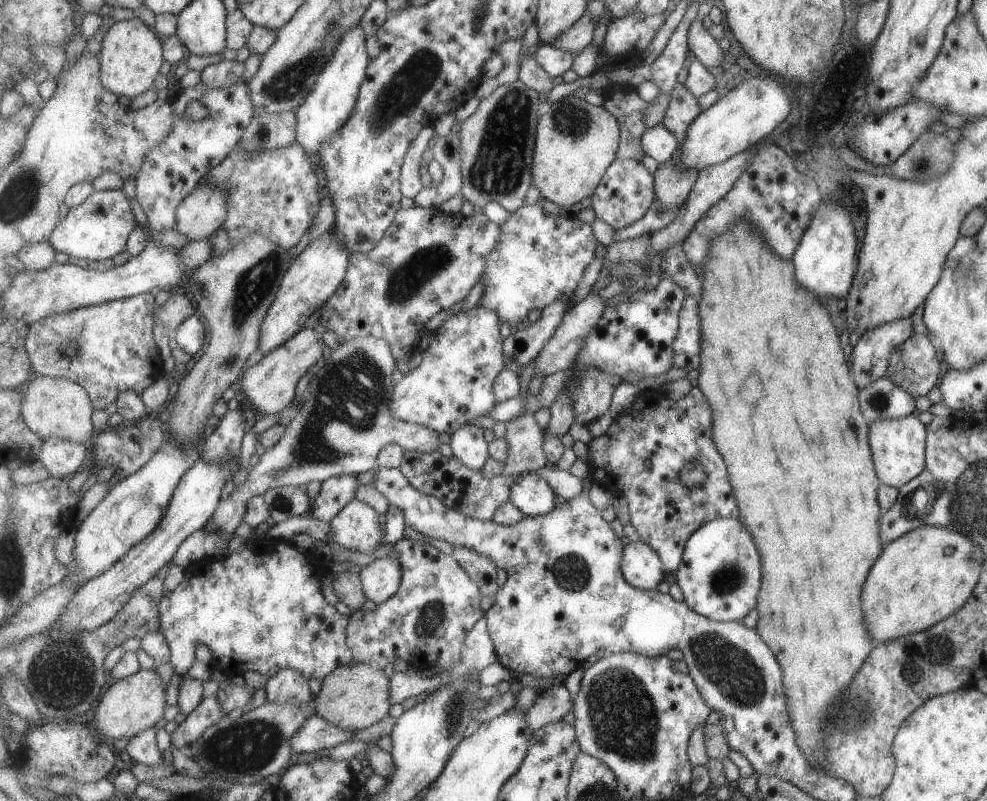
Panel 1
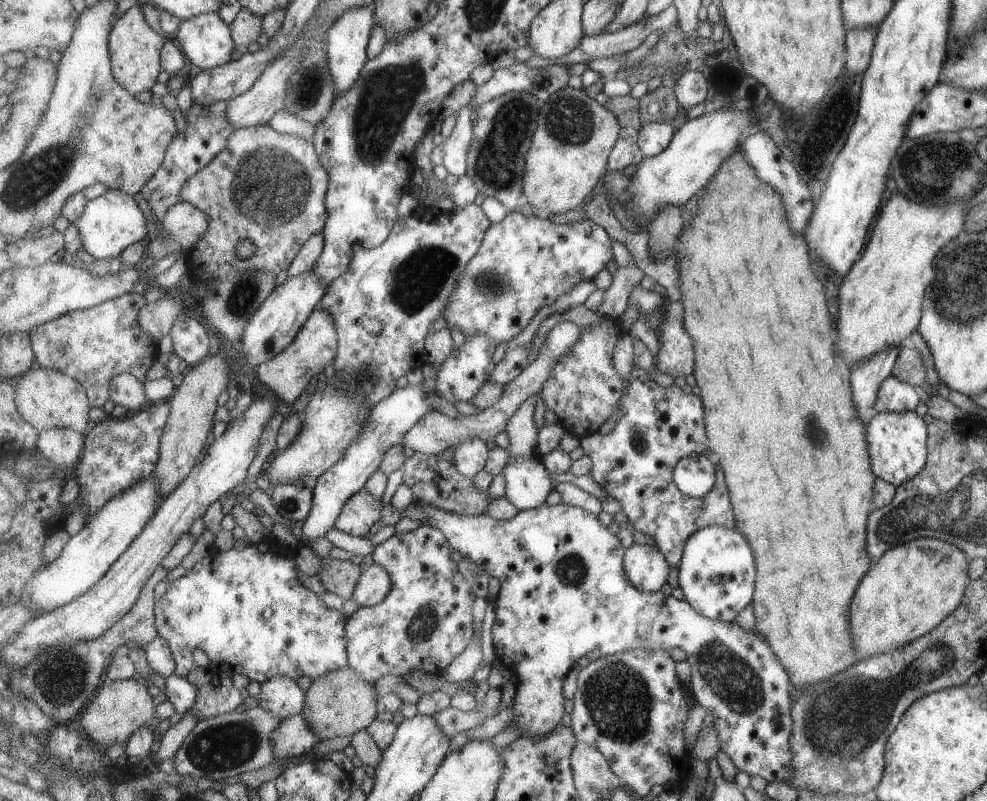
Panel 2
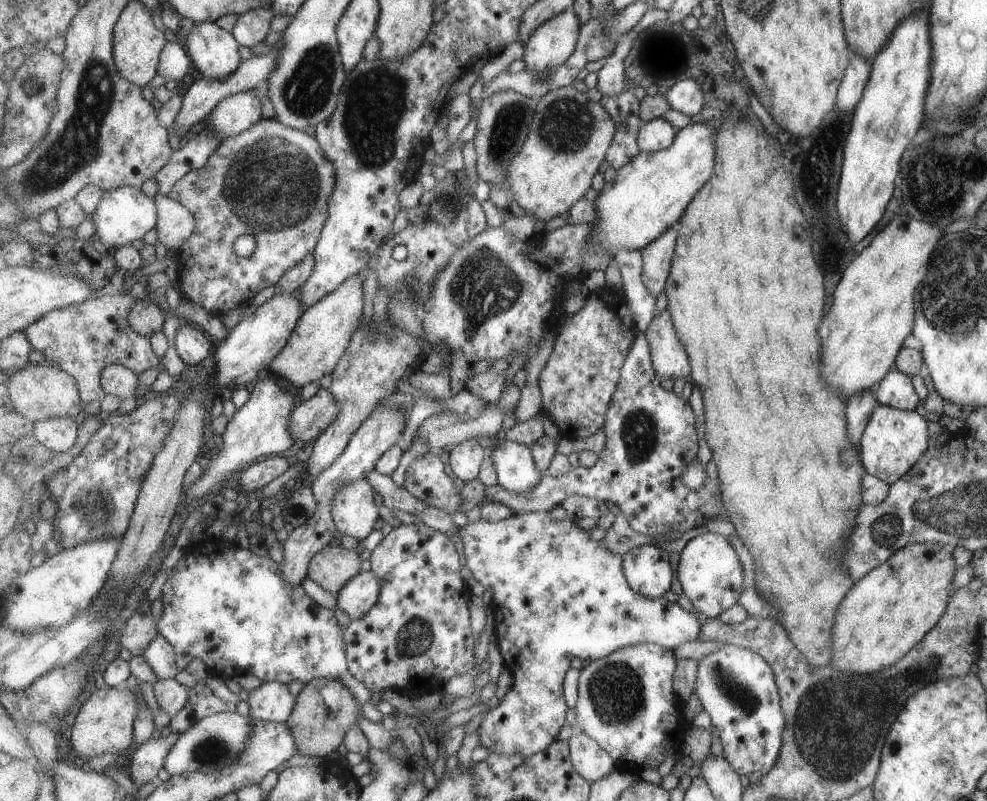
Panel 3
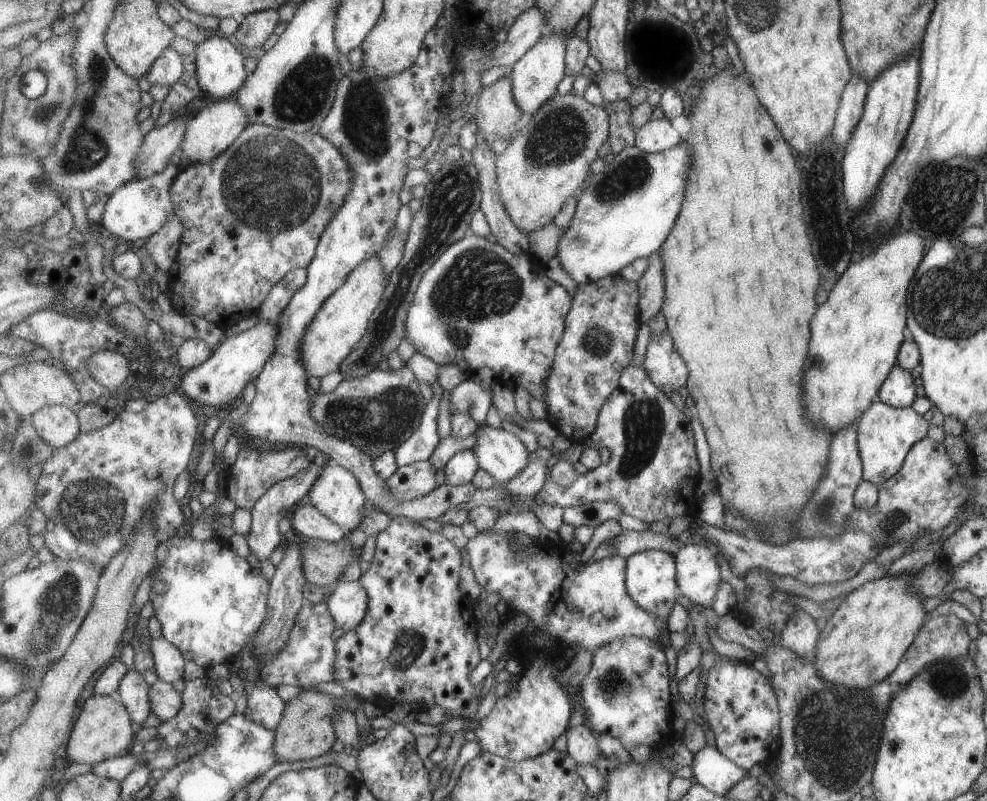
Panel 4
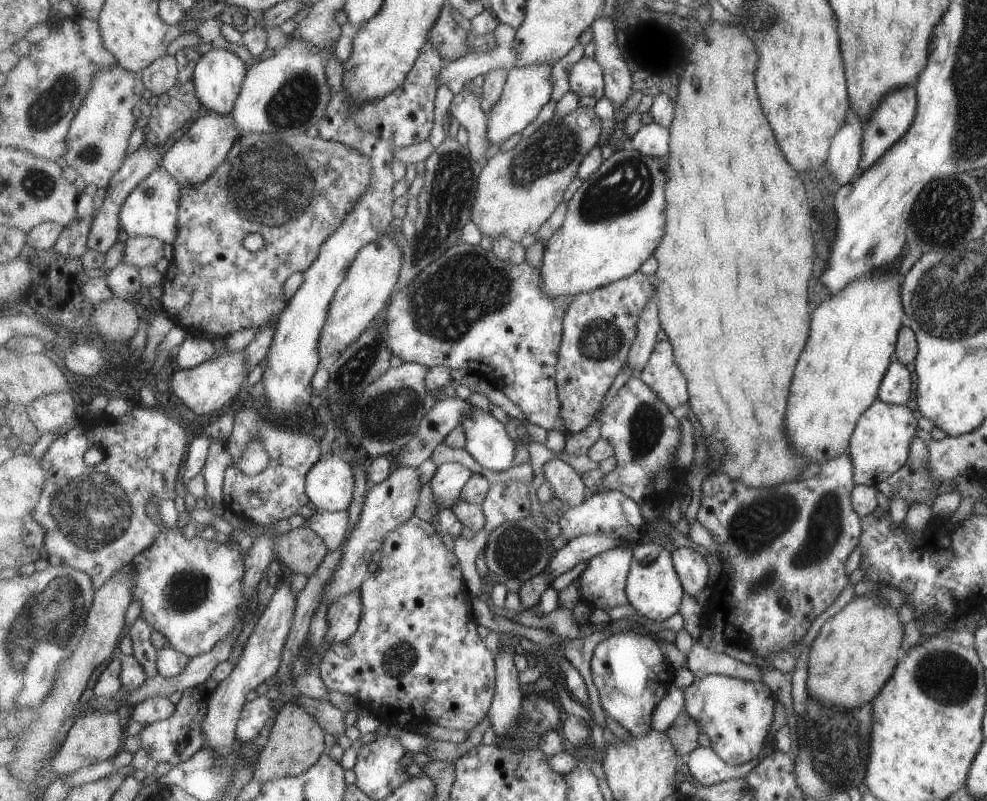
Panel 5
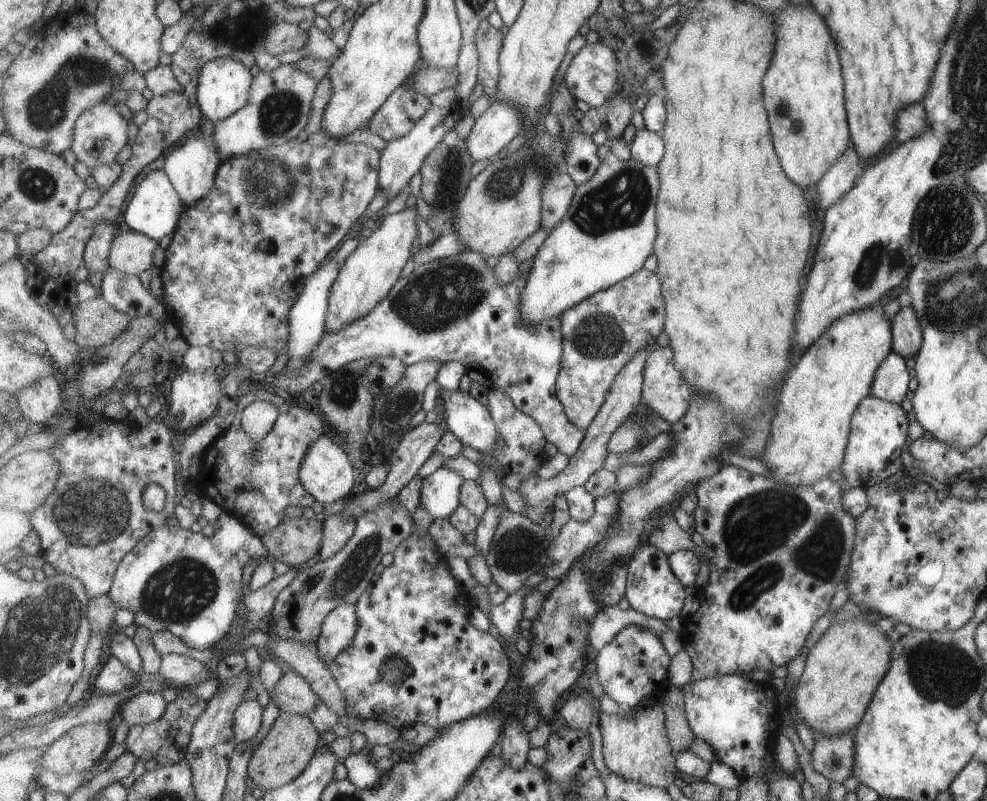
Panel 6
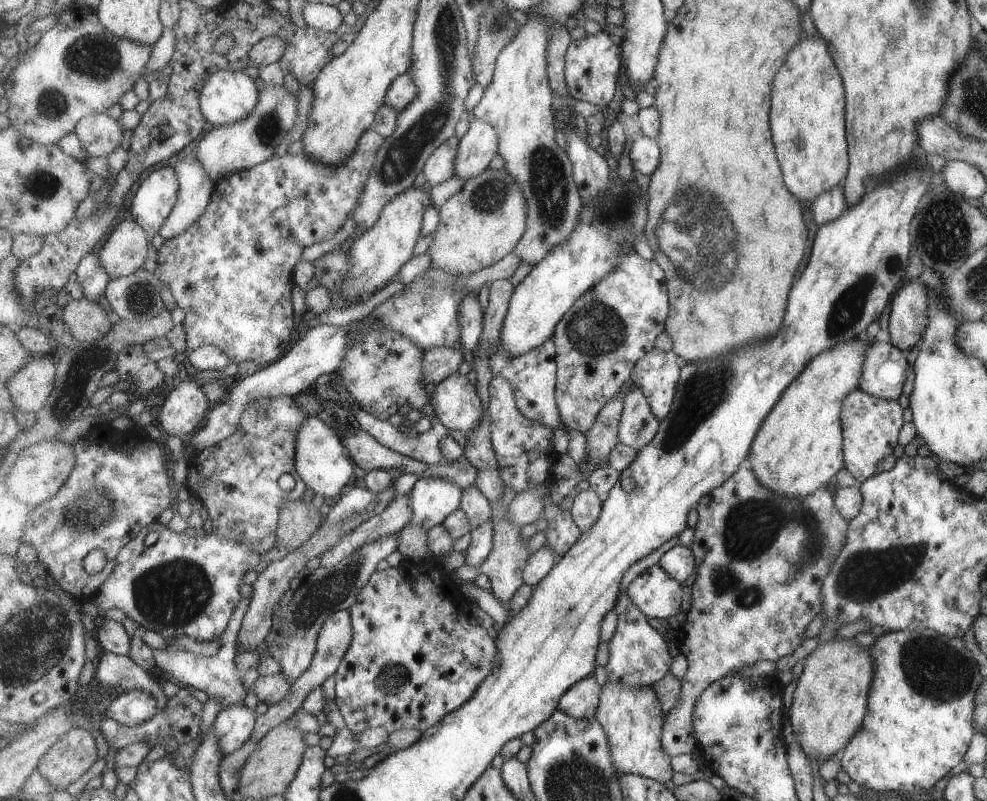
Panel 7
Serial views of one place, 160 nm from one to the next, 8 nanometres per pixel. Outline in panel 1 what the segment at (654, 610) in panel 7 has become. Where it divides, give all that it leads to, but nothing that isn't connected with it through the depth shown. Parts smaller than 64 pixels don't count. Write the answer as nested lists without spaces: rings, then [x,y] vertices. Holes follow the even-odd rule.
[[[641,540],[626,545],[622,572],[629,584],[644,590],[656,590],[667,574],[659,554]]]

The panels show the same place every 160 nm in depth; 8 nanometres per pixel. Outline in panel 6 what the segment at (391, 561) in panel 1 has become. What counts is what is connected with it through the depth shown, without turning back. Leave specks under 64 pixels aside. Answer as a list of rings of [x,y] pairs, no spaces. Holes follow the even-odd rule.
[[[351,603],[339,605],[326,616],[317,643],[319,654],[328,667],[354,642],[360,626],[358,620],[358,608]]]

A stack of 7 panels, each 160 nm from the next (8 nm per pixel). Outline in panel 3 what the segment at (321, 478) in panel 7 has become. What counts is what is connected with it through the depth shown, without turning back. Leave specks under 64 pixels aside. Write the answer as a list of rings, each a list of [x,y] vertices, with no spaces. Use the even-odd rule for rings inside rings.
[[[366,479],[343,485],[337,492],[334,520],[343,535],[363,541],[379,526],[379,506],[375,490]]]

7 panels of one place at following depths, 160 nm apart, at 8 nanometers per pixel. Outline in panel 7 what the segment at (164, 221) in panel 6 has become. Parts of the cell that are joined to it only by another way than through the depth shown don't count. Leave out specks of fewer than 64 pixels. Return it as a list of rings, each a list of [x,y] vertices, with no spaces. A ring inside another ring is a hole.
[[[167,166],[152,172],[138,188],[131,206],[134,220],[152,238],[178,204],[180,183],[176,168]]]

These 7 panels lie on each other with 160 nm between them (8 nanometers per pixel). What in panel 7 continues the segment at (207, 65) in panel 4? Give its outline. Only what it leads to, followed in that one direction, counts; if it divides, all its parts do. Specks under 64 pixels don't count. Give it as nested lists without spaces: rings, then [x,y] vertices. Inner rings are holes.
[[[219,69],[214,72],[200,96],[200,108],[206,120],[214,127],[220,125],[233,125],[247,119],[259,105],[260,91],[255,84],[255,79],[243,71],[232,71],[231,69]]]

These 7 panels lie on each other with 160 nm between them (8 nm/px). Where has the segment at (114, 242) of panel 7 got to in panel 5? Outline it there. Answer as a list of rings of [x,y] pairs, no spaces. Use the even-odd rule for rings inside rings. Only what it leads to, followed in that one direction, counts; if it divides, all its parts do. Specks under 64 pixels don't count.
[[[129,236],[125,241],[122,261],[137,268],[157,264],[161,258],[165,257],[165,246],[163,240],[157,237]]]

